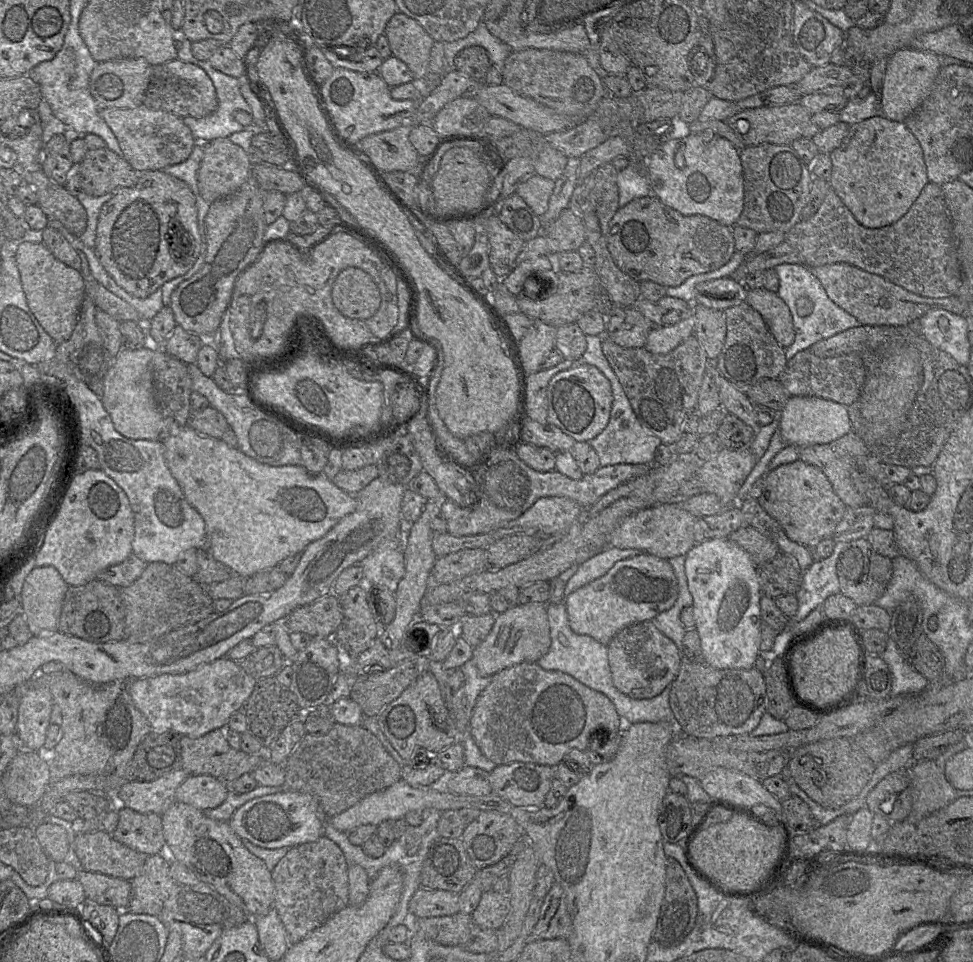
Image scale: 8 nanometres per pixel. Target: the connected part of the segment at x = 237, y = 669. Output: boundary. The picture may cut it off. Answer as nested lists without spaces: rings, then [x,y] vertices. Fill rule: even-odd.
[[[223,657],[186,673],[162,674],[128,682],[133,703],[148,720],[152,731],[174,731],[199,738],[216,729],[225,730],[230,717],[243,710],[257,680],[247,674],[239,662]]]

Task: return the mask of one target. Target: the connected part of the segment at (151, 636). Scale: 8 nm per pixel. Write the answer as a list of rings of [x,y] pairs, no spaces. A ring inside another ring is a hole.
[[[163,562],[148,563],[143,573],[139,576],[139,578],[137,578],[129,586],[119,589],[120,589],[120,596],[125,608],[125,638],[123,640],[127,640],[131,643],[146,643],[152,641],[172,630],[199,622],[207,618],[214,612],[214,600],[208,595],[206,591],[206,586],[201,585],[193,577],[184,575],[174,565],[166,564]]]

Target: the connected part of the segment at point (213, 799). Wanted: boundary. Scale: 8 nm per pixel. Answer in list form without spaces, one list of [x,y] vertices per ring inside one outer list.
[[[191,775],[179,785],[176,799],[201,811],[215,809],[228,797],[229,784],[211,775]]]

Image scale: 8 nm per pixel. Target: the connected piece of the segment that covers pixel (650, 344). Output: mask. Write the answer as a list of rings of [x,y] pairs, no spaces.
[[[694,315],[672,325],[652,327],[644,348],[652,354],[667,354],[694,334]]]

